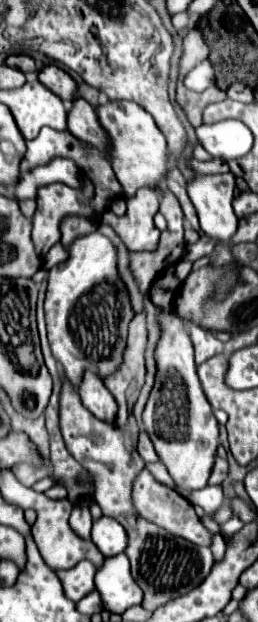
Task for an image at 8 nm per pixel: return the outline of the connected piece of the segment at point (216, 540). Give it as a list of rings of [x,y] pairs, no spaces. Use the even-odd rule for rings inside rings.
[[[216,532],[216,534],[212,536],[212,544],[210,544],[210,550],[212,550],[212,554],[214,554],[214,560],[216,560],[216,562],[224,556],[224,546],[226,546],[224,538]]]

